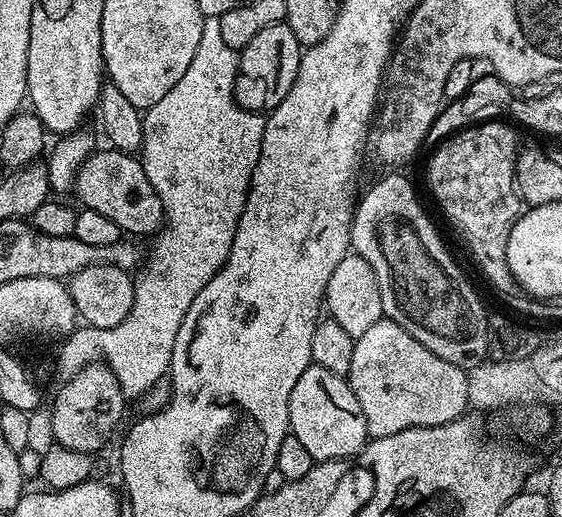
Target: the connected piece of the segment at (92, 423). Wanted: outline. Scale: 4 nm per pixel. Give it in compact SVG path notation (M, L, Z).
M91 363L72 379L57 386L54 410L50 413L50 433L59 446L76 453L96 454L97 449L106 445L106 440L114 433L114 428L122 421L128 398L112 371L102 363Z

